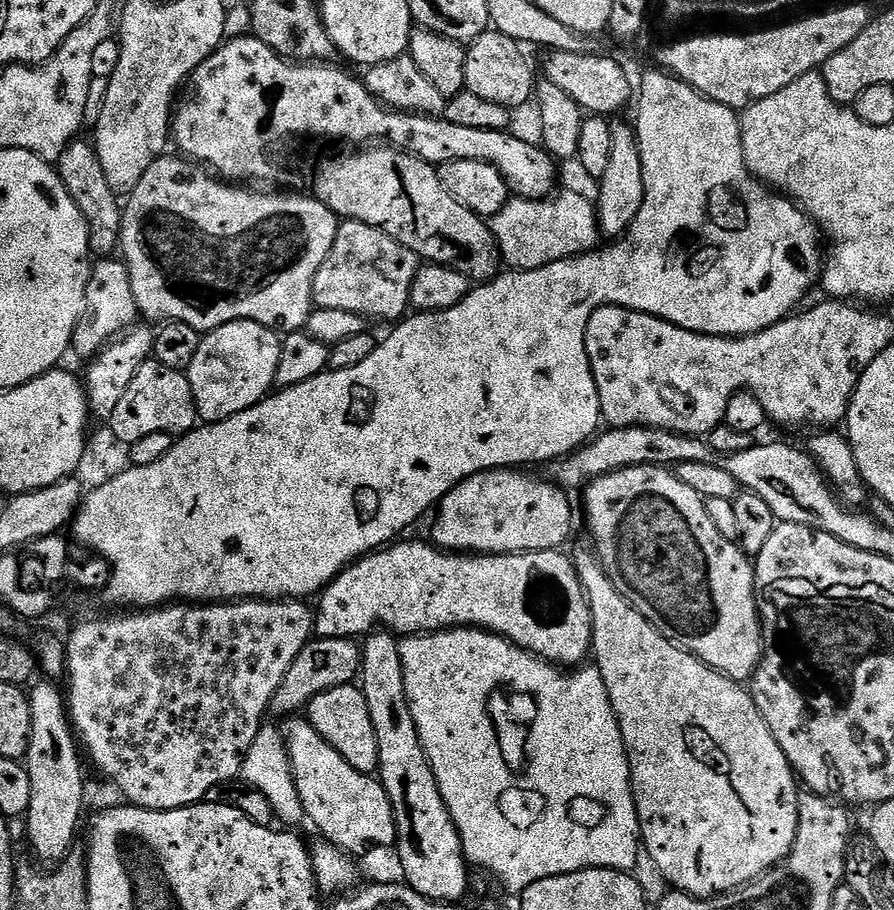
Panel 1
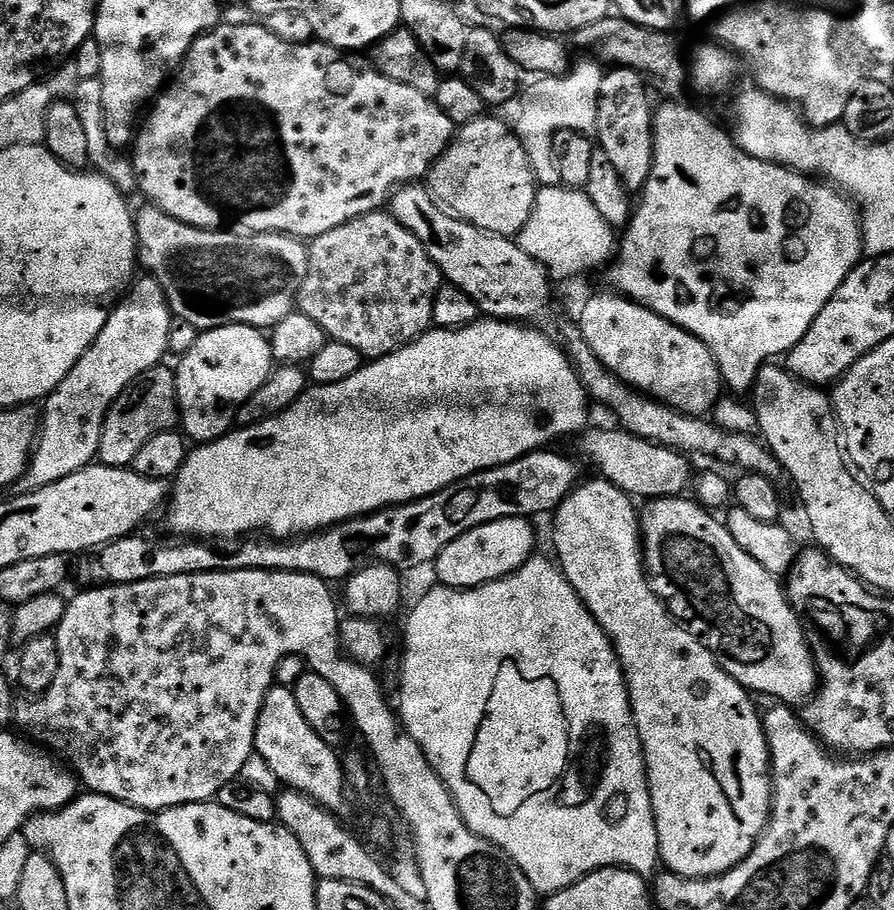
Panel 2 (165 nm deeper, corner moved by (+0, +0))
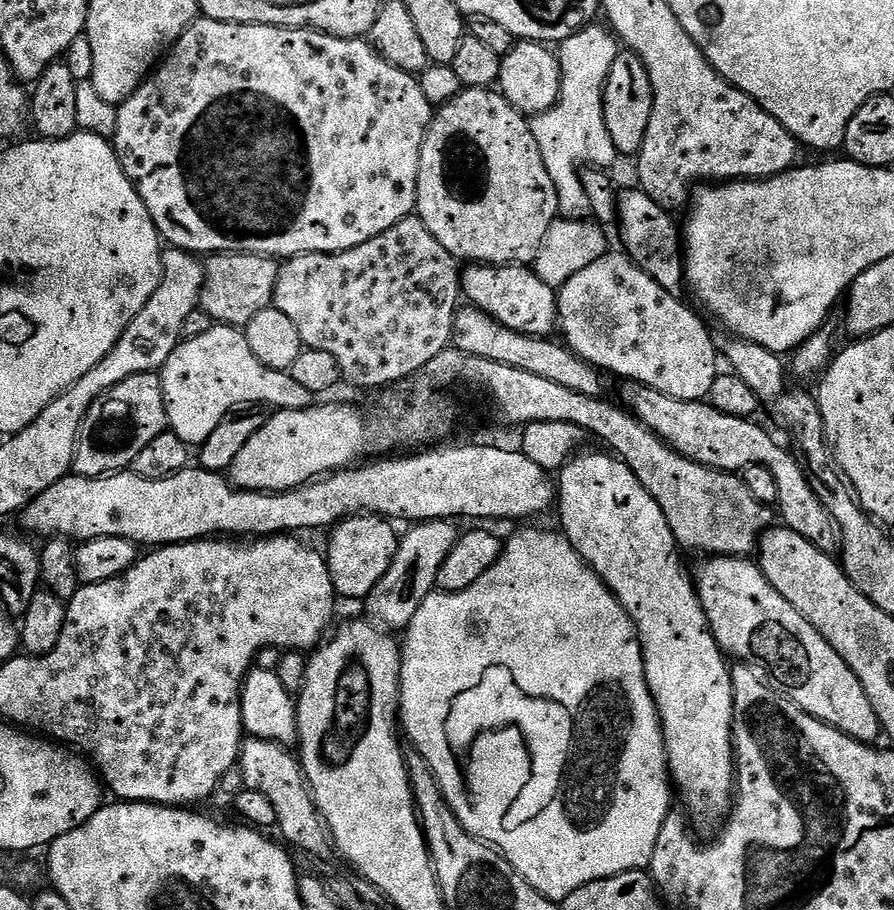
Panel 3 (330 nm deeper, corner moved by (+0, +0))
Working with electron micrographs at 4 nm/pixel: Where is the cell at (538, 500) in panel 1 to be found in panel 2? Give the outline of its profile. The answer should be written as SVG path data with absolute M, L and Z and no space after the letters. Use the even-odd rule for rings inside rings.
M511 516L490 522L486 526L478 526L462 534L462 538L454 538L454 542L441 550L436 559L434 571L440 579L437 581L446 588L480 588L483 584L517 572L537 551L536 532L532 529L532 524L531 519Z

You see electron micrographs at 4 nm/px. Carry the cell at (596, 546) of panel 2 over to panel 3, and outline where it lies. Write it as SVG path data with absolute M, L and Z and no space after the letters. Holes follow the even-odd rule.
M581 451L572 457L558 473L558 508L560 504L560 524L563 535L578 550L578 554L587 562L588 567L594 569L604 581L605 586L612 591L612 595L618 598L618 602L626 610L626 614L634 622L636 635L640 637L640 649L644 655L644 669L646 670L646 682L652 695L652 701L656 704L656 713L660 715L660 726L664 729L664 753L668 756L668 771L670 780L678 789L678 796L684 799L683 807L689 813L701 816L704 820L716 820L727 817L734 804L734 753L732 750L732 714L734 712L734 694L732 693L732 673L729 661L725 653L721 652L720 645L712 636L712 626L708 623L706 614L702 610L702 602L696 593L696 585L690 572L684 569L684 564L680 561L681 549L676 543L674 534L666 522L666 514L650 498L648 491L638 482L638 478L626 466L624 461L607 451L600 452Z

